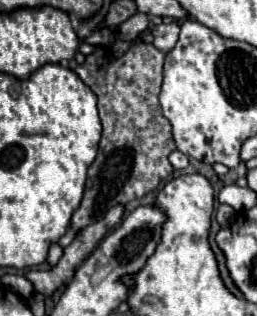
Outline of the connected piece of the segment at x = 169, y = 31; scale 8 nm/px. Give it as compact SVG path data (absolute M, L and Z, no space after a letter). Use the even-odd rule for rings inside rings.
M170 22L170 24L158 24L158 26L150 26L150 32L154 36L154 46L162 52L170 52L178 40L178 32L180 32L180 26L176 22Z

